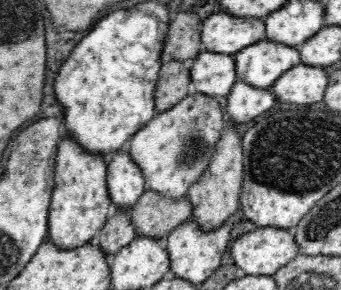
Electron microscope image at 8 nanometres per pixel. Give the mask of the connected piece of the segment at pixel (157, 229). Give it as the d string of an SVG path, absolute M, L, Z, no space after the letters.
M151 189L132 208L132 225L137 236L166 240L171 230L189 221L193 209L187 194L179 199L165 197Z

